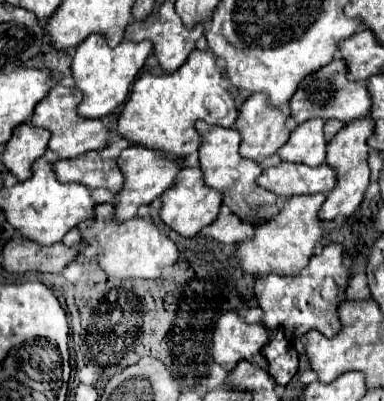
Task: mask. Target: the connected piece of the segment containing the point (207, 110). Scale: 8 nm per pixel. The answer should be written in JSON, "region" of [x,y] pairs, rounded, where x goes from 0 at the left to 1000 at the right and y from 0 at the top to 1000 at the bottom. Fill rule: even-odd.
{"region":[[[500,127],[484,157],[453,182],[370,182],[323,257],[302,327],[313,342],[333,347],[339,362],[370,362],[401,377],[427,377],[427,387],[448,397],[484,397],[505,387],[521,367],[521,337],[505,322],[505,307],[536,302],[542,312],[604,317],[620,277],[609,262],[609,242],[573,212],[578,177],[563,162],[563,142],[552,127]]]}

